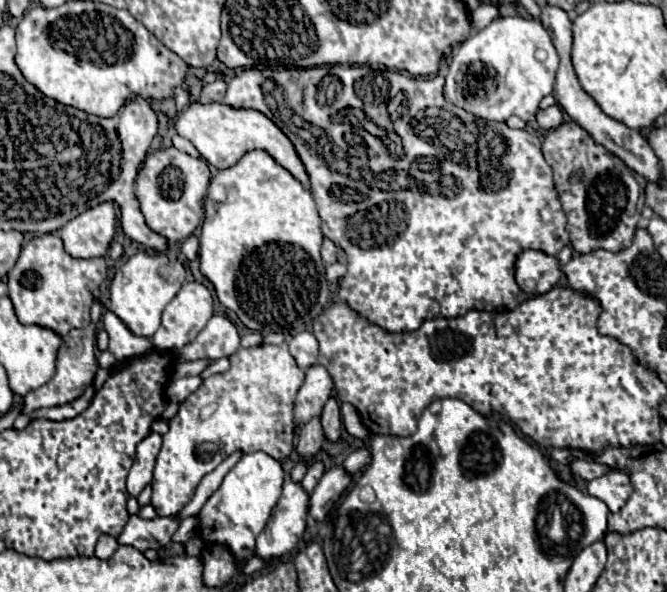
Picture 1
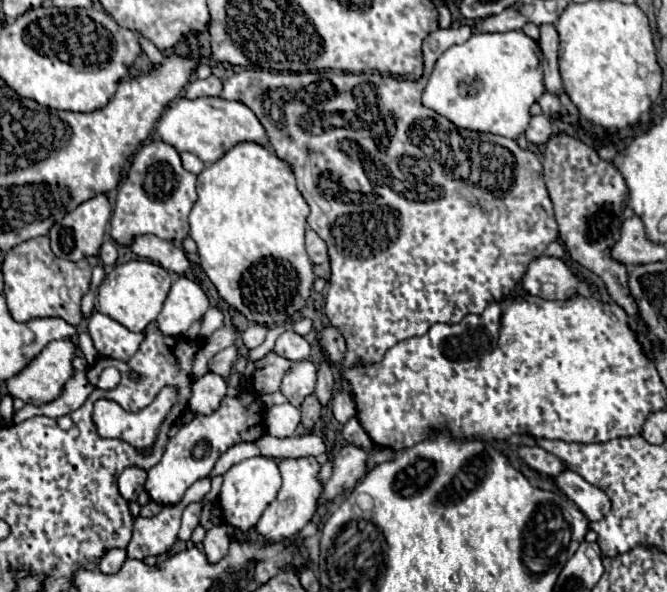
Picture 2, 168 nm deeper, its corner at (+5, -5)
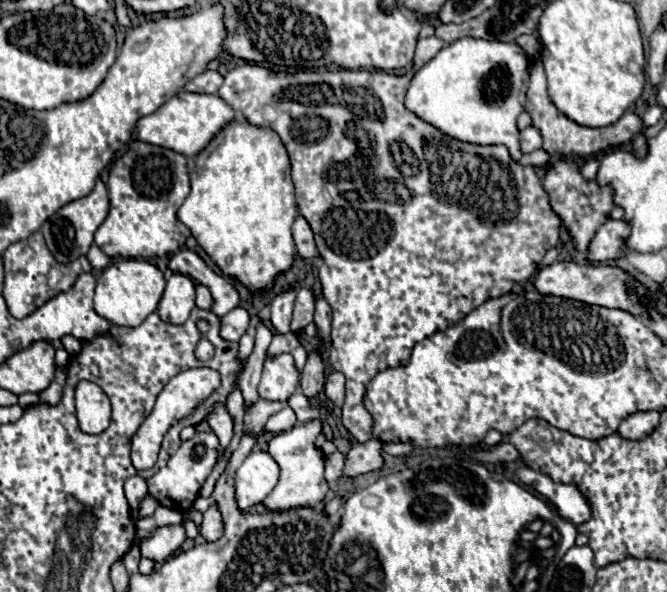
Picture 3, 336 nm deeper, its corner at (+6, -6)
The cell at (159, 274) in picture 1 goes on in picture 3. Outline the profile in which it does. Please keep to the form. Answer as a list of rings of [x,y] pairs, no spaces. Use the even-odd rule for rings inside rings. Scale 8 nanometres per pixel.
[[[120,259],[108,265],[96,281],[94,309],[100,317],[108,319],[114,325],[138,327],[152,311],[156,311],[158,301],[164,293],[164,275],[162,271],[144,259]]]

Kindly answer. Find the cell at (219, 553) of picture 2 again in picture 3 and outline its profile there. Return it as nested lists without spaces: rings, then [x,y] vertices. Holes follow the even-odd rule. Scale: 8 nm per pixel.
[[[210,505],[208,511],[204,511],[204,521],[200,525],[200,533],[206,541],[216,541],[220,539],[224,527],[222,527],[222,517],[216,505]]]

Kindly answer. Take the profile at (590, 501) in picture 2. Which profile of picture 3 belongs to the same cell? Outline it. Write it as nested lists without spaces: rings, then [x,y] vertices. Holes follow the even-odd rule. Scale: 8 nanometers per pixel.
[[[516,467],[514,477],[530,487],[534,487],[540,495],[544,495],[558,511],[558,515],[574,525],[588,521],[588,503],[584,503],[584,495],[580,495],[578,487],[568,487],[564,483],[552,483],[548,475],[540,475],[530,467]]]

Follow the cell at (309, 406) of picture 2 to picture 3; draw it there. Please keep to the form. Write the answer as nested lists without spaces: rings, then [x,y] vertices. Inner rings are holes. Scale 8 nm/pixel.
[[[316,349],[312,353],[308,353],[306,365],[302,369],[302,377],[300,377],[300,387],[302,393],[312,399],[318,395],[318,391],[324,387],[326,381],[326,363],[322,353],[318,353]]]

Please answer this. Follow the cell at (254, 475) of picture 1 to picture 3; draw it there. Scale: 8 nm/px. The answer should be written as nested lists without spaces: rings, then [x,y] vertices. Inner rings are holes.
[[[252,451],[236,471],[236,501],[242,511],[262,503],[278,483],[280,467],[266,451]]]

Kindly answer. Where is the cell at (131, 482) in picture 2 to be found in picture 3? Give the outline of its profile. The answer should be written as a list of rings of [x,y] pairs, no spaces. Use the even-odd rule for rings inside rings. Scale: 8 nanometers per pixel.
[[[136,475],[136,477],[130,477],[130,479],[126,481],[124,489],[126,489],[126,499],[128,499],[128,503],[130,503],[132,509],[138,509],[140,501],[148,495],[146,481],[144,481],[142,477],[138,477],[138,475]]]

